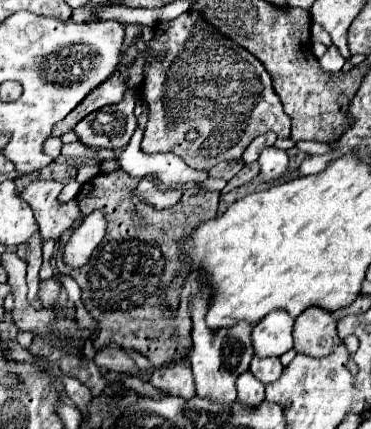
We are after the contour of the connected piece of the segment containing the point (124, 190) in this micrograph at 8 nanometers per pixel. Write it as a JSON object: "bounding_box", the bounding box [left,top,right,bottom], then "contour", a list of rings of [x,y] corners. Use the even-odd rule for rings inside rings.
{"bounding_box":[55,169,219,367],"contour":[[[117,169],[117,171],[111,171],[111,173],[99,173],[95,175],[93,179],[89,179],[79,195],[77,195],[77,203],[81,207],[81,217],[71,225],[70,229],[67,229],[61,239],[59,239],[58,254],[55,255],[57,259],[57,271],[59,273],[67,273],[71,275],[77,285],[81,287],[81,301],[83,305],[87,307],[87,311],[91,313],[91,317],[101,325],[101,331],[99,331],[99,337],[95,337],[93,341],[93,347],[95,349],[101,349],[109,343],[115,343],[123,349],[135,349],[139,351],[141,355],[145,355],[147,359],[151,359],[151,365],[153,367],[169,367],[177,361],[183,361],[185,357],[189,357],[191,353],[191,317],[189,317],[189,297],[193,291],[189,289],[195,289],[195,283],[185,283],[183,287],[183,293],[181,293],[181,305],[175,313],[175,317],[171,315],[169,307],[163,303],[165,299],[165,291],[169,287],[169,283],[173,281],[173,277],[177,273],[181,273],[181,261],[179,261],[179,241],[181,241],[181,235],[185,237],[187,233],[191,233],[195,229],[195,225],[203,223],[203,221],[209,221],[217,215],[217,203],[219,203],[219,193],[217,191],[205,191],[201,189],[199,183],[187,183],[185,187],[185,195],[181,197],[181,201],[169,209],[155,209],[153,205],[145,205],[141,199],[137,199],[135,195],[135,187],[137,187],[139,179],[137,177],[131,177],[127,175],[123,169]],[[135,201],[137,201],[137,207],[139,211],[143,213],[143,219],[145,223],[149,223],[147,227],[137,227],[133,221],[133,215],[129,213],[129,209],[135,207]],[[93,211],[101,211],[107,219],[107,233],[101,241],[101,247],[95,249],[95,255],[91,255],[89,263],[81,269],[69,269],[62,260],[63,249],[69,237],[71,237],[73,231],[81,225],[83,219],[93,213]]]}

